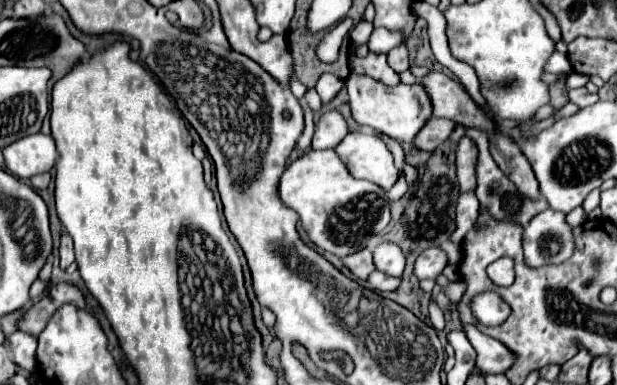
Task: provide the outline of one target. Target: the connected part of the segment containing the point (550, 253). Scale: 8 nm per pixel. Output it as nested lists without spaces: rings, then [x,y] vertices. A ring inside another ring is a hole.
[[[550,208],[536,214],[524,228],[524,256],[528,266],[538,268],[544,264],[560,264],[574,252],[572,228],[566,224],[562,212]],[[550,234],[560,234],[560,242]]]

